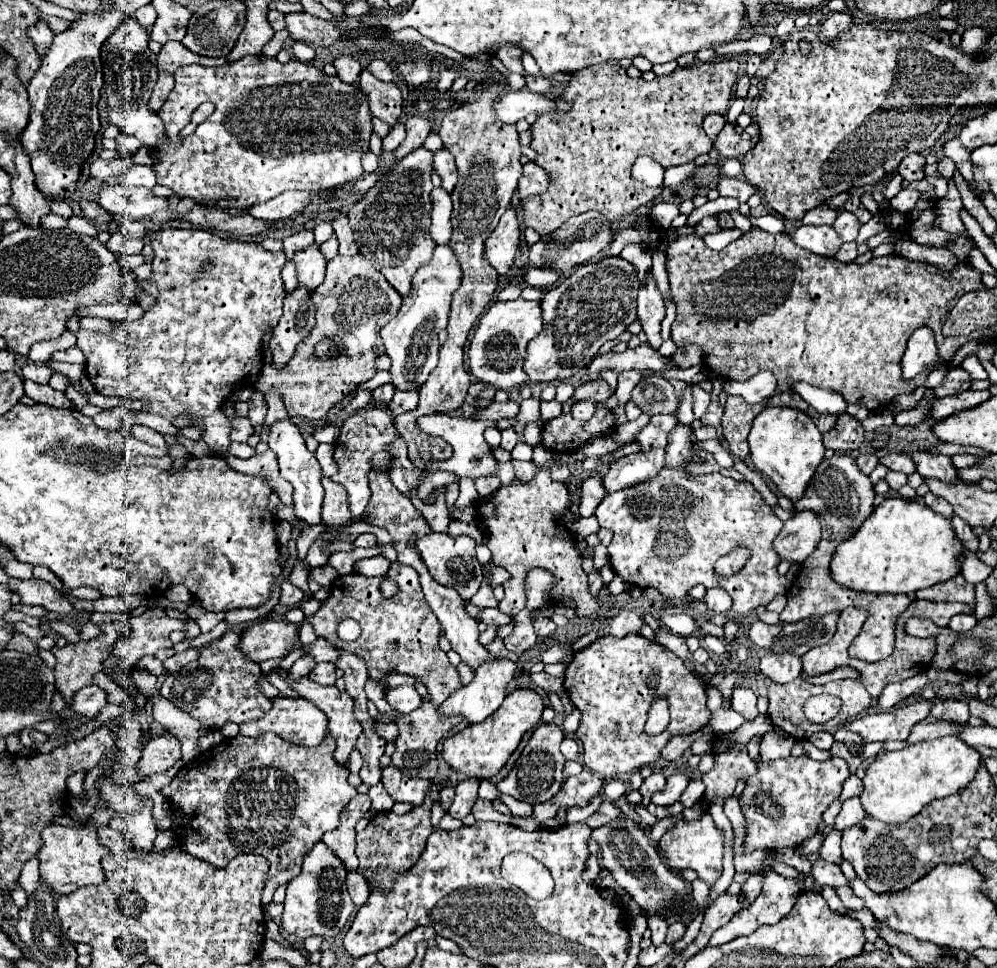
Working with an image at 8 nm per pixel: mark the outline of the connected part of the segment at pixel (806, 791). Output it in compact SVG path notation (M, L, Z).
M789 756L783 760L759 762L757 774L745 782L745 790L739 796L741 810L747 820L745 852L753 852L757 848L797 848L817 830L823 820L823 812L839 798L841 786L849 776L849 766L843 758L817 762L809 756Z

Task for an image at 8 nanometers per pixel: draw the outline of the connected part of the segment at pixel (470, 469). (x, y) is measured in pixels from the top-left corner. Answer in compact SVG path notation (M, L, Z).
M429 414L429 416L419 416L417 418L417 426L431 434L431 436L441 436L445 442L449 442L453 446L453 456L444 461L430 461L427 463L429 472L438 470L453 472L457 476L469 476L469 478L479 478L485 474L493 474L495 472L495 458L491 454L489 444L483 438L483 430L487 426L495 426L495 422L477 422L477 420L469 420L463 416L449 416L449 414Z

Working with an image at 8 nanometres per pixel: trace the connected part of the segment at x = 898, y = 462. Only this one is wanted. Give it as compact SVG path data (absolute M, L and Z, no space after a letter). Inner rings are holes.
M881 454L879 456L879 462L885 464L889 470L899 470L903 474L913 474L915 472L915 466L913 466L913 460L905 454Z

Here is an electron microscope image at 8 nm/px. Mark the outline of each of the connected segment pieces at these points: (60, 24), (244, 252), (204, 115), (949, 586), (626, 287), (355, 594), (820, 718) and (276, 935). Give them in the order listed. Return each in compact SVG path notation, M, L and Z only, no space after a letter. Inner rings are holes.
M39 14L39 18L41 20L45 20L49 26L51 26L51 30L57 34L57 32L63 32L63 30L67 30L65 26L69 26L69 22L67 20L63 20L63 18L57 18L57 16L47 16L47 14Z
M196 227L189 228L161 228L151 232L151 248L155 252L153 258L153 274L147 280L149 284L153 284L159 290L159 296L155 298L155 304L151 306L151 310L147 310L139 320L135 322L119 322L111 332L93 332L93 330L85 330L79 328L77 330L77 346L83 350L87 362L87 378L91 380L91 384L95 386L95 390L103 396L121 396L121 398L131 398L131 400L143 400L145 408L143 412L149 414L157 414L167 418L169 422L173 422L179 416L191 416L195 422L191 426L201 428L203 430L203 440L207 442L209 450L215 454L227 454L229 450L229 434L231 434L231 420L221 414L221 406L229 400L229 396L235 390L241 388L251 388L263 368L263 338L269 330L273 330L279 324L279 318L283 314L283 280L281 280L281 266L285 262L285 252L269 252L265 250L259 242L241 242L241 240L227 240L227 238L219 238L217 234L209 232L209 230L195 230Z
M211 102L201 104L192 114L191 122L181 131L181 136L187 136L195 131L195 128L205 121L215 110Z
M961 574L949 578L949 582L941 582L937 586L917 590L917 598L931 600L931 602L965 602L971 608L975 606L975 586L969 584Z
M603 258L585 266L579 266L569 278L549 290L541 302L543 308L543 332L535 336L527 346L527 360L523 370L533 382L567 380L587 366L587 362L597 354L597 350L607 342L615 340L629 322L637 318L637 290L639 278L637 268L623 258Z
M393 562L387 578L397 584L397 594L393 598L385 598L381 594L383 578L369 578L357 572L339 576L331 584L335 586L331 596L323 602L321 610L309 618L309 622L313 624L317 636L329 640L337 648L361 656L367 662L369 674L375 680L379 680L387 670L419 676L429 690L431 702L439 706L445 698L449 698L449 694L453 694L453 690L461 686L461 676L457 668L451 666L447 654L437 644L441 626L435 614L429 610L429 604L421 594L419 576L411 566L401 566ZM347 618L357 620L361 626L361 636L353 642L345 642L337 636L337 626Z
M829 694L811 696L805 702L805 716L811 722L825 722L839 712L839 706L841 706L841 700L837 696L829 696Z
M273 920L267 921L265 925L265 938L275 940L283 944L283 946L291 946L290 943L282 938L282 936L280 935L280 927Z

